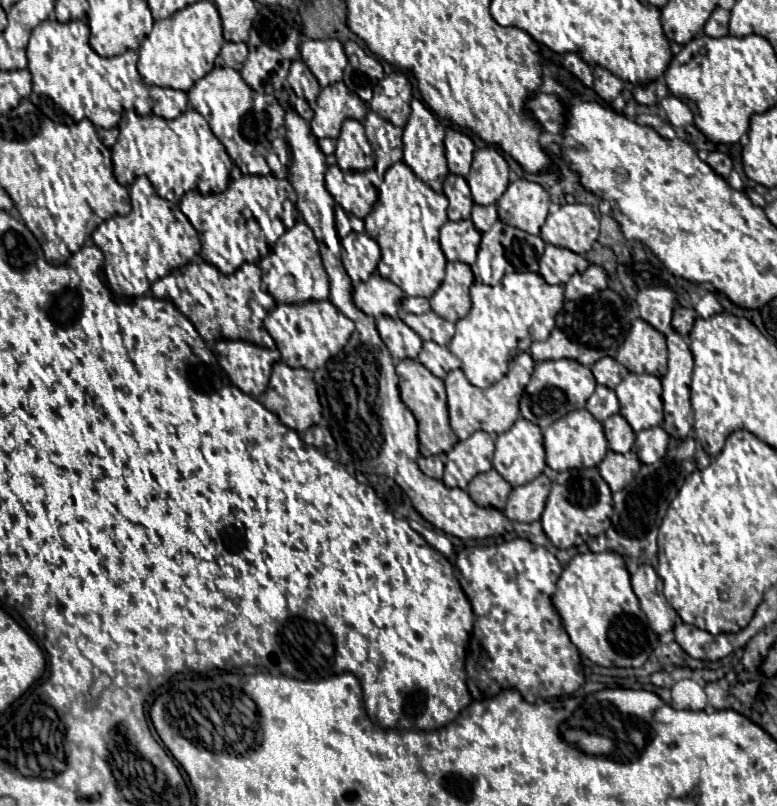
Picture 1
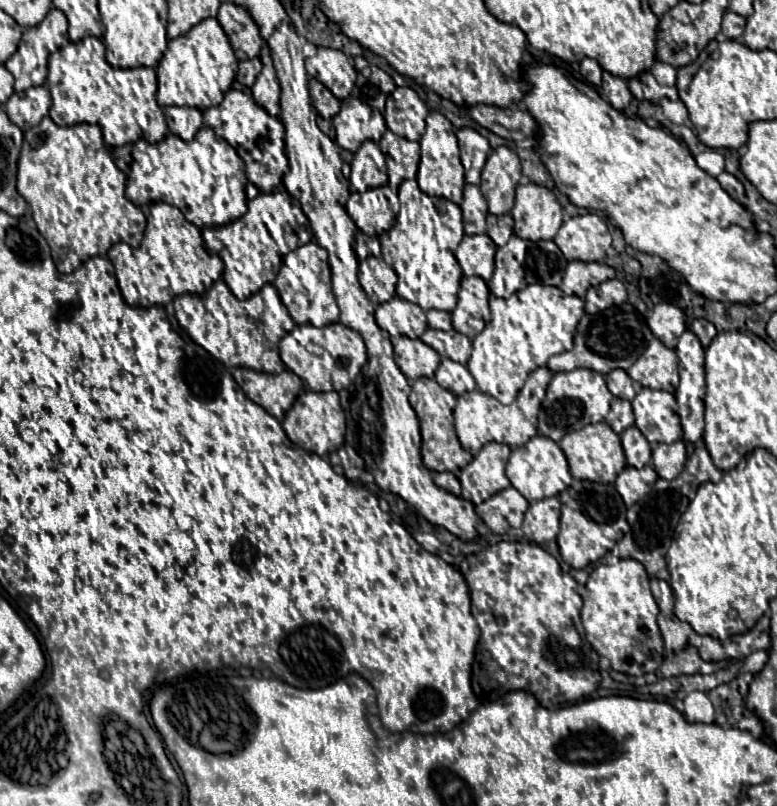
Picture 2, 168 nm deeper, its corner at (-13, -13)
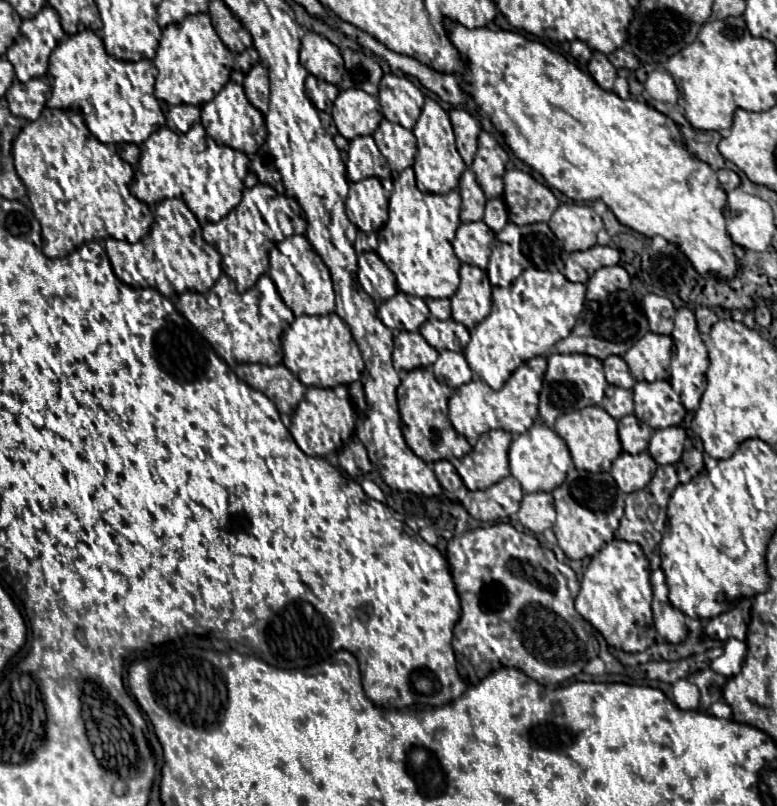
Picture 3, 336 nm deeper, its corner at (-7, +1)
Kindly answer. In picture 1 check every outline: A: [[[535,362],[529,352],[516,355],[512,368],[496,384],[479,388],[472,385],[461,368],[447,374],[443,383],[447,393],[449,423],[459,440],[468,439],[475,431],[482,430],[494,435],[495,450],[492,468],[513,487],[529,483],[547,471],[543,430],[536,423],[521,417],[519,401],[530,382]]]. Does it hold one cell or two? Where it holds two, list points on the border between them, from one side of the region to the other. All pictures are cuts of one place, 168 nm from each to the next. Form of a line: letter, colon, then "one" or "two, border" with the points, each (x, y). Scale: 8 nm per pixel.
A: two, border (520, 415), (510, 428), (494, 435)

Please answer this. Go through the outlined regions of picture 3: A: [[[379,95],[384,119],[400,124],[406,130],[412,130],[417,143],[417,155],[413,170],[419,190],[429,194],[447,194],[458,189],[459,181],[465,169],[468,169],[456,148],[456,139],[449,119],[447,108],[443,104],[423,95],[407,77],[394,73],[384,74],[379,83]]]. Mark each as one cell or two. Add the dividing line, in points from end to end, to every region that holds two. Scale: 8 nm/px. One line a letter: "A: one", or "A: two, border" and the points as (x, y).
A: two, border (426, 97), (420, 113), (412, 129)

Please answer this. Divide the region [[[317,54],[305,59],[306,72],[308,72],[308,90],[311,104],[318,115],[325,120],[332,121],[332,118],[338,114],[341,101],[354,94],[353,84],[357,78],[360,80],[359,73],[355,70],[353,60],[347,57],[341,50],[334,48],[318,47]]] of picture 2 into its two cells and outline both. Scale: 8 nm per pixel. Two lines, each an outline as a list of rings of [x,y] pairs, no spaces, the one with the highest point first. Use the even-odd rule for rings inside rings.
[[[318,47],[316,53],[305,59],[308,77],[319,80],[339,101],[354,94],[351,88],[360,76],[352,58],[334,48]]]
[[[312,77],[308,79],[308,90],[313,109],[315,109],[318,115],[325,118],[325,120],[332,121],[332,118],[340,110],[341,101],[325,85],[319,82],[319,80]]]

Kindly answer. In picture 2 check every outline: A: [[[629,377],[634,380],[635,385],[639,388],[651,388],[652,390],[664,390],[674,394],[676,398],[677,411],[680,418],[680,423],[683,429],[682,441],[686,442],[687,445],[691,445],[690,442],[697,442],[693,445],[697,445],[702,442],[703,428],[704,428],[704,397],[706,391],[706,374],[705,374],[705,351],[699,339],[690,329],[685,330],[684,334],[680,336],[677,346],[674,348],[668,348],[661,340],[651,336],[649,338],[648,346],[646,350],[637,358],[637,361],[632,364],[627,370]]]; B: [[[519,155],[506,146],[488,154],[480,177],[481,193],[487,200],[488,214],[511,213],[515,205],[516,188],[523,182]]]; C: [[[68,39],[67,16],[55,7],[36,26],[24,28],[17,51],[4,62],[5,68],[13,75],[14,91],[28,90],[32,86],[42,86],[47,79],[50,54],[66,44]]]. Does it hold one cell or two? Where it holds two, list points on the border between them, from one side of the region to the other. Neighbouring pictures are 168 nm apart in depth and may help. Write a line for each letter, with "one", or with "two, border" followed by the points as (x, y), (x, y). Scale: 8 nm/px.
A: two, border (675, 349), (679, 383), (674, 393)
B: one
C: one

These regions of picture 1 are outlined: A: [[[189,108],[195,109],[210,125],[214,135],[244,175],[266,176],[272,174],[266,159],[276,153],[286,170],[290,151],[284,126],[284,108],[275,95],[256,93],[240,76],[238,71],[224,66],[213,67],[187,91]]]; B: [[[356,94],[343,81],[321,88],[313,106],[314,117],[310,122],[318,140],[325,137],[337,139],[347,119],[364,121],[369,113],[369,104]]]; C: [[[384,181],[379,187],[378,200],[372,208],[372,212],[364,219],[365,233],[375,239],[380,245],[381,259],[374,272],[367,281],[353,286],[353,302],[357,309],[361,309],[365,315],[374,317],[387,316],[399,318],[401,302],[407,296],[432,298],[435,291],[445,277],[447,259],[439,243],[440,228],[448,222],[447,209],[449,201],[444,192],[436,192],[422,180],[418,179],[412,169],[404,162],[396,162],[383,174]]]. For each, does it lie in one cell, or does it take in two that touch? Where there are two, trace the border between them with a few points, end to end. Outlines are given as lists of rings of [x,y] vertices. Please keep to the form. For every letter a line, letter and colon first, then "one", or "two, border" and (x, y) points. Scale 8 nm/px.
A: one
B: one
C: two, border (376, 272), (384, 278), (391, 280), (406, 296)

